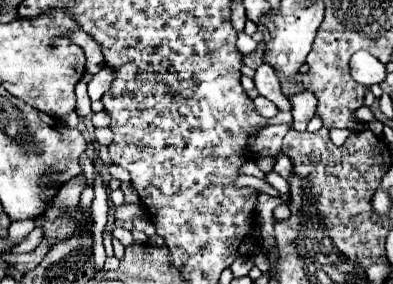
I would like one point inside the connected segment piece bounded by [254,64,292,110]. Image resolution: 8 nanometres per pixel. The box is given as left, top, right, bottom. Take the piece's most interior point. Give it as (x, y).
(267, 82)

